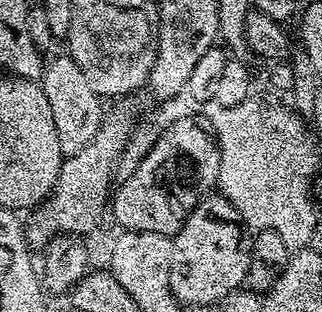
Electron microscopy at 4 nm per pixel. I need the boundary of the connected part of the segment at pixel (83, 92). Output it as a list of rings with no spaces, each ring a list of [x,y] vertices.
[[[62,53],[52,64],[42,71],[42,86],[50,101],[50,117],[54,117],[54,129],[58,137],[61,156],[67,157],[81,153],[86,145],[94,141],[98,133],[102,110],[101,96],[97,94],[88,73],[80,68],[68,53]]]

